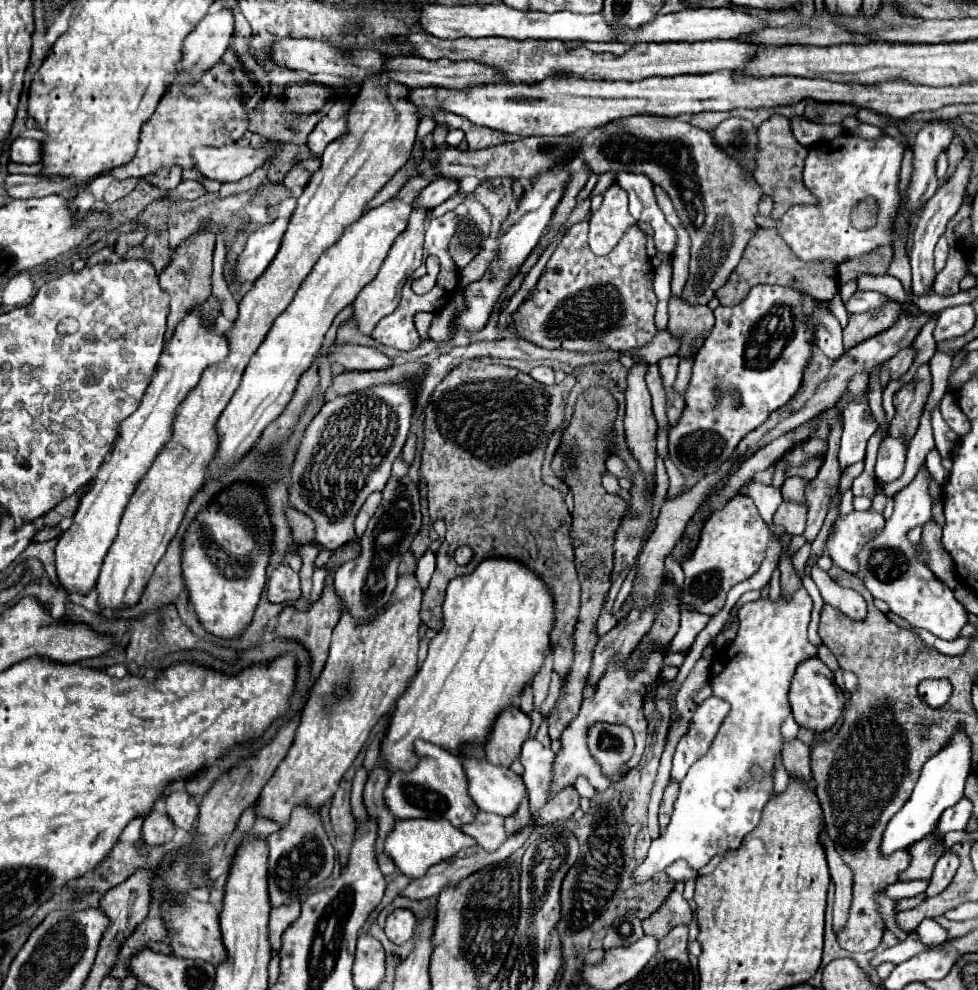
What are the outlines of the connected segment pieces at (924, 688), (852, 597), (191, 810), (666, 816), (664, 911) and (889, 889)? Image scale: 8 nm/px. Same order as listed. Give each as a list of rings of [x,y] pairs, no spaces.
[[[946,678],[922,680],[918,686],[920,700],[930,708],[940,708],[944,702],[948,702],[948,694],[952,694],[952,684]]]
[[[820,566],[812,568],[812,580],[818,586],[818,590],[820,590],[826,604],[842,610],[846,616],[850,616],[854,620],[862,620],[866,616],[864,598],[852,588],[838,586],[834,580],[830,580],[828,572],[824,572]]]
[[[172,792],[166,798],[166,814],[176,828],[190,830],[198,816],[198,804],[188,792]]]
[[[670,782],[666,786],[666,792],[664,792],[664,798],[662,798],[662,804],[660,804],[660,834],[666,832],[666,826],[670,822],[670,816],[672,816],[674,804],[676,804],[676,798],[678,798],[678,784]]]
[[[678,882],[676,888],[672,890],[672,894],[668,896],[668,900],[660,906],[660,910],[642,922],[642,928],[646,934],[664,938],[674,926],[690,924],[694,914],[682,896],[682,890],[684,890],[684,884]]]
[[[912,880],[912,882],[896,882],[884,888],[884,896],[900,900],[900,898],[912,898],[922,894],[928,888],[928,880]]]

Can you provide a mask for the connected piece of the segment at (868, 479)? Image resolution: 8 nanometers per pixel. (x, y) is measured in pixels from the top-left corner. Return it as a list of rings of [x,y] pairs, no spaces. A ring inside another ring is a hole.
[[[876,432],[870,442],[868,442],[868,452],[866,452],[866,460],[864,460],[864,472],[860,476],[854,478],[852,482],[852,494],[854,496],[868,496],[874,498],[876,494],[876,480],[874,480],[874,462],[876,462],[876,452],[880,446],[882,434]]]

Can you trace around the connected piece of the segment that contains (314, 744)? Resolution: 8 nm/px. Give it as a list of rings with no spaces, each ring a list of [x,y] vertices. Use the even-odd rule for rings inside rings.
[[[402,574],[390,602],[372,620],[354,618],[350,612],[340,616],[332,634],[330,658],[304,706],[296,738],[286,758],[266,782],[254,806],[256,816],[286,828],[292,810],[300,802],[310,810],[320,810],[334,796],[340,778],[352,766],[374,724],[394,706],[418,672],[420,602],[422,588],[416,574]],[[338,682],[350,682],[352,686],[352,692],[346,692],[342,700],[334,698],[334,686]]]

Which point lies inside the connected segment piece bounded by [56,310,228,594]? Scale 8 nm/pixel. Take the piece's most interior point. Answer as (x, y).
(80, 551)

